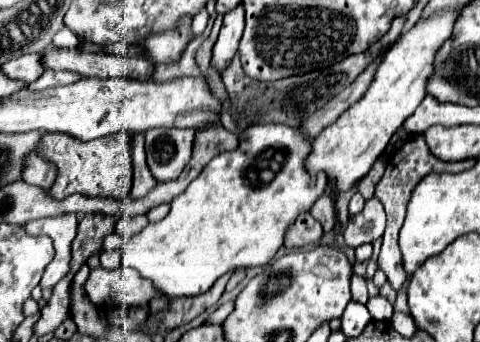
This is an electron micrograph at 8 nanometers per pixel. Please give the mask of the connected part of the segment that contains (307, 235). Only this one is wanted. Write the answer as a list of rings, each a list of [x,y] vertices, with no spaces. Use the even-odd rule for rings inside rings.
[[[302,212],[298,220],[286,230],[284,246],[286,248],[300,248],[306,244],[316,244],[322,238],[322,226],[318,220],[310,216],[310,212]]]

